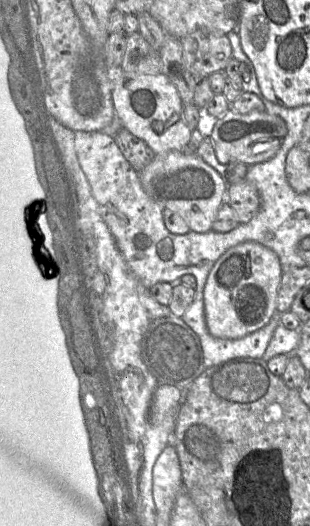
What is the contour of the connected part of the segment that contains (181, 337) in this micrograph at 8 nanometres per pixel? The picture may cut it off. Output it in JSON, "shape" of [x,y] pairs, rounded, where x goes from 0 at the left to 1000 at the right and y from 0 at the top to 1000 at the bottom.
{"shape":[[[565,597],[497,606],[481,614],[455,648],[455,675],[513,730],[558,732],[577,741],[606,740],[665,702],[639,637]]]}

